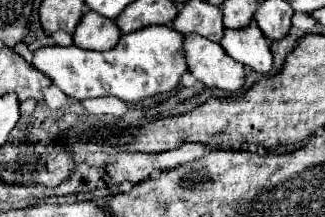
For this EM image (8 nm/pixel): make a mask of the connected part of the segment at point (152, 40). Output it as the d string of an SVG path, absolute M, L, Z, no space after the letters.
M147 26L139 32L123 34L111 50L93 52L79 46L45 46L33 52L33 68L43 72L69 98L87 100L99 96L115 96L123 102L139 102L143 98L173 90L187 70L183 56L183 34L171 26Z

